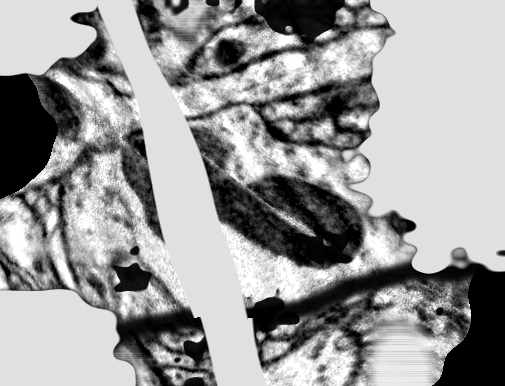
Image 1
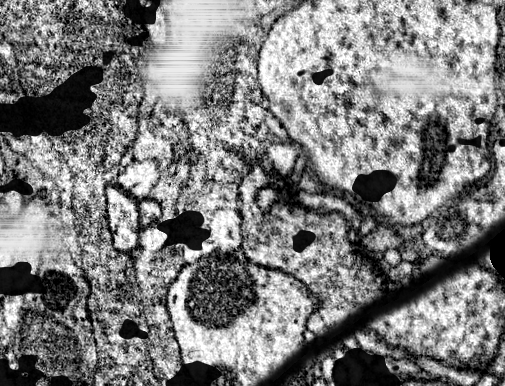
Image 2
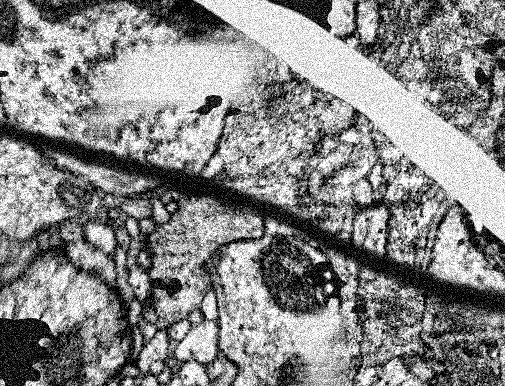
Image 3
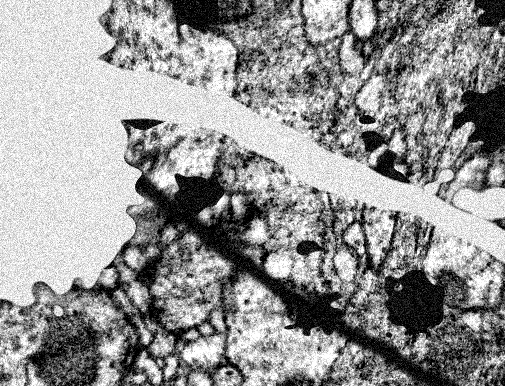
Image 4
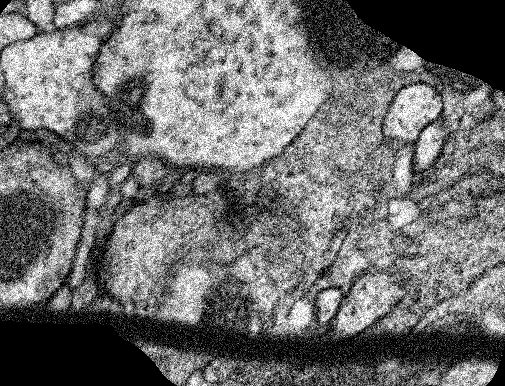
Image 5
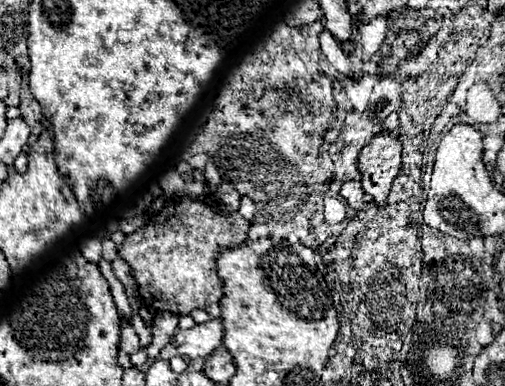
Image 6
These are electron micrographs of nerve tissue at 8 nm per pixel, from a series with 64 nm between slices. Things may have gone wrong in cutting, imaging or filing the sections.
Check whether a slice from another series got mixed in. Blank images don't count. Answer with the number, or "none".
1

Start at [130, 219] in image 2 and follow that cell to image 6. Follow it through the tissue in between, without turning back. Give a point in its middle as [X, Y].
[379, 162]

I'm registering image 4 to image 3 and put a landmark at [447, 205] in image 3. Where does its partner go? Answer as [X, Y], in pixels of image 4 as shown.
[463, 166]

